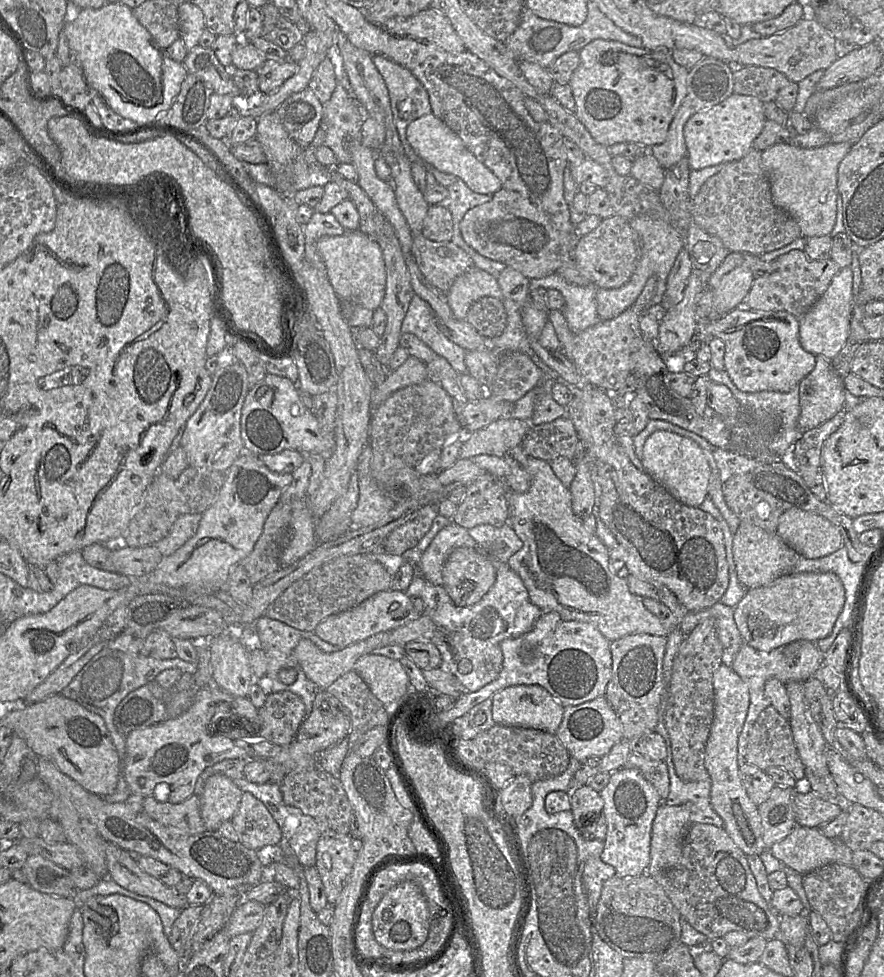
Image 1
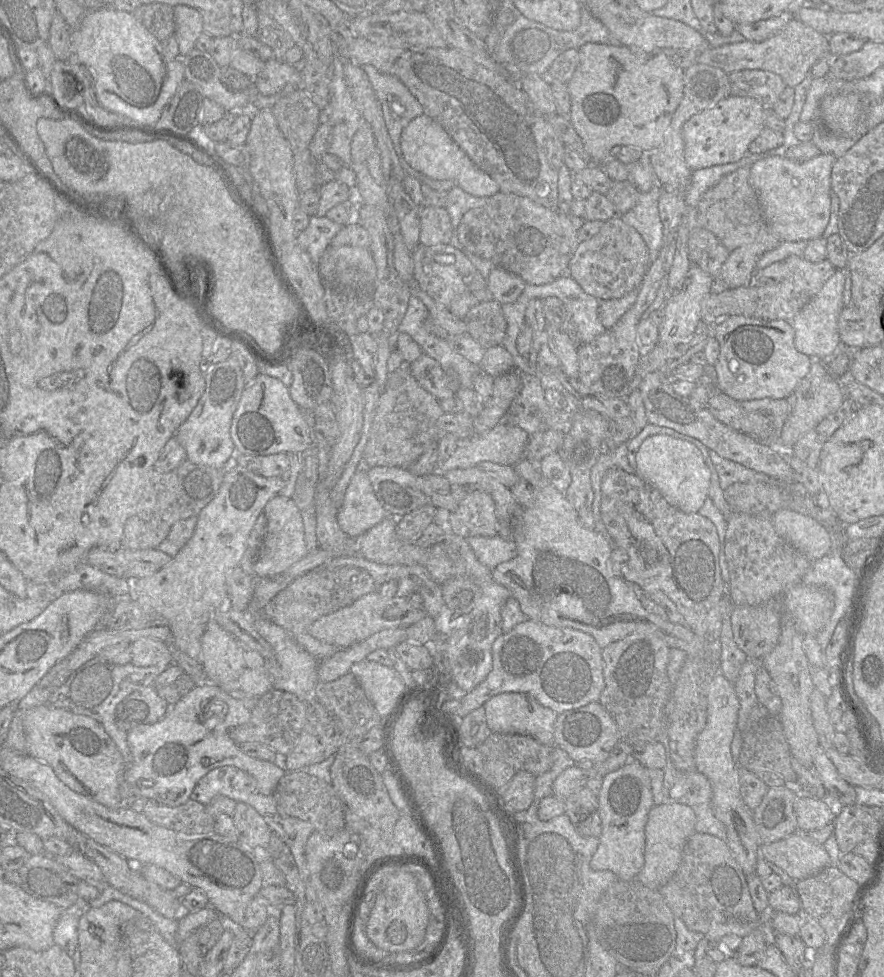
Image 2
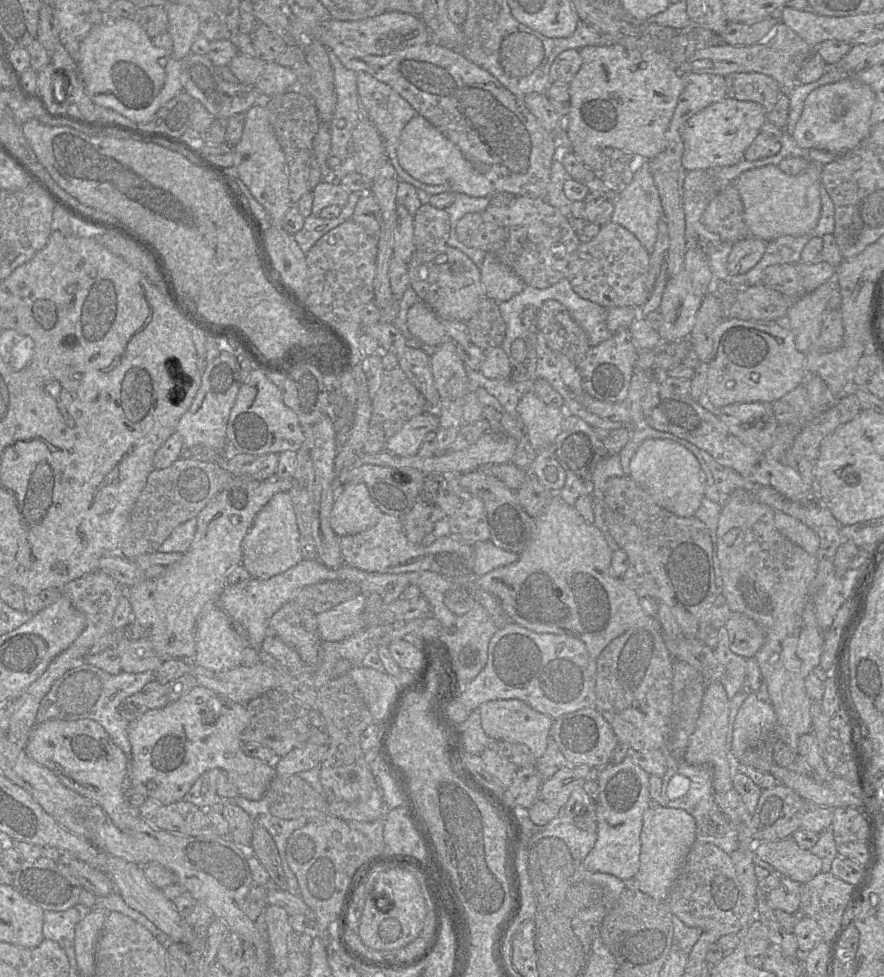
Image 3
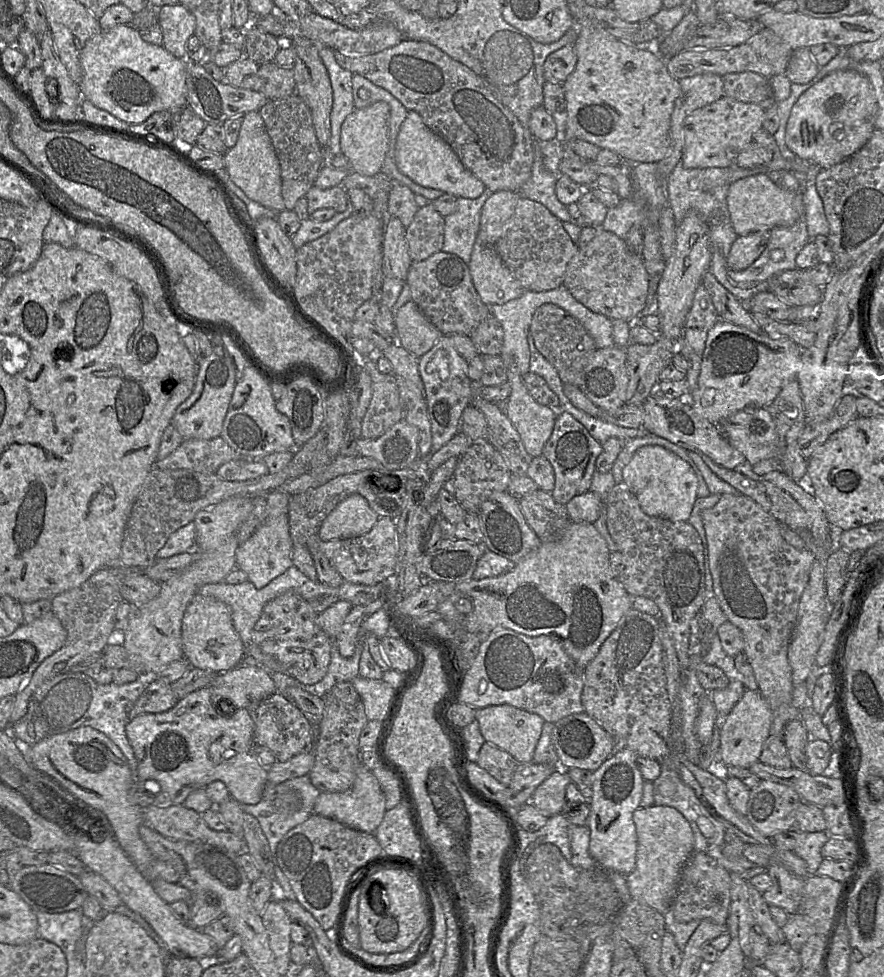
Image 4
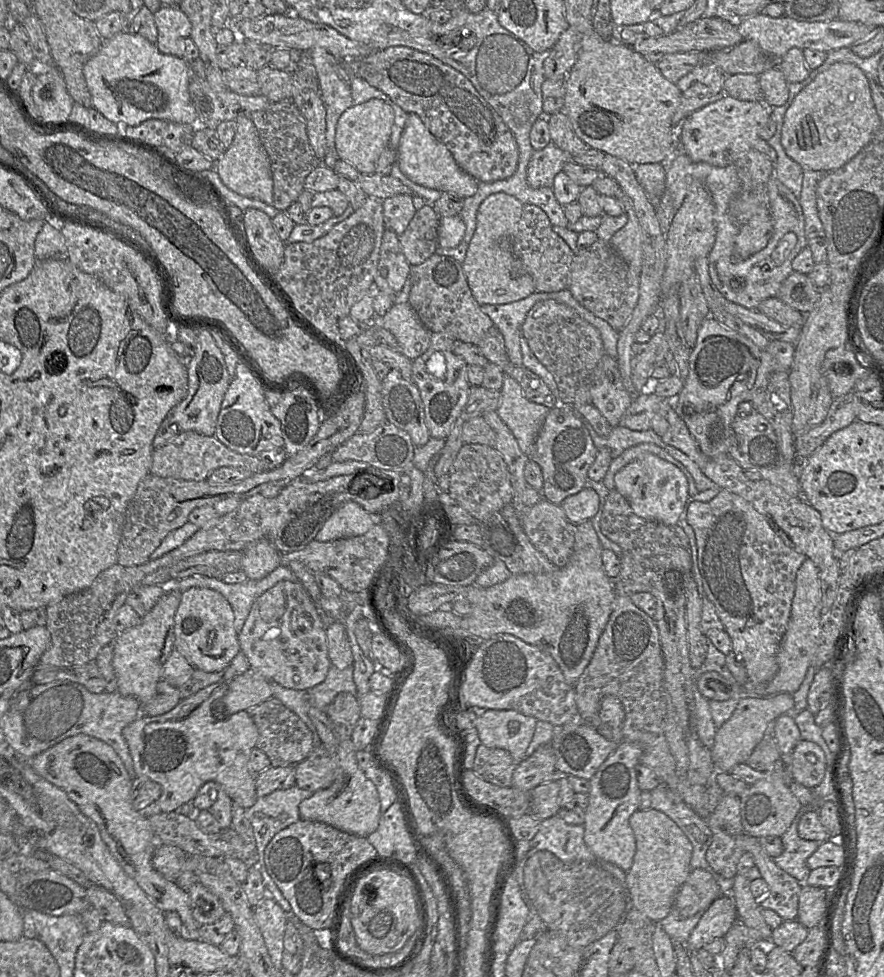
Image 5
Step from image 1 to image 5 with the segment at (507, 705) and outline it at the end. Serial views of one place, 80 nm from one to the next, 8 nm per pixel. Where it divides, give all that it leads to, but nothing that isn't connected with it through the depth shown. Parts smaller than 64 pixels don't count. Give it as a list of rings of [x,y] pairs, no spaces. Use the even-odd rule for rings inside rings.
[[[488,709],[479,711],[476,730],[481,744],[508,751],[522,761],[531,743],[537,719],[515,710]]]

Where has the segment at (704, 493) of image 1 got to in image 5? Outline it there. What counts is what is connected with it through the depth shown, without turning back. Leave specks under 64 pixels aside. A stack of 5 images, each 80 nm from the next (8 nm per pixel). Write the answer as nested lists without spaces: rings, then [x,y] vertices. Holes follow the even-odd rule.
[[[654,454],[638,458],[621,469],[615,475],[614,489],[629,502],[637,516],[671,526],[678,524],[689,499],[689,480],[685,473]]]

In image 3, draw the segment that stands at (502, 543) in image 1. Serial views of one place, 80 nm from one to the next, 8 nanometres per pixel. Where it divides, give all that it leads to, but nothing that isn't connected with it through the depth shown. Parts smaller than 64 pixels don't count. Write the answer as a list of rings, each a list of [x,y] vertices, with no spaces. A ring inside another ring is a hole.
[[[490,540],[471,544],[474,551],[473,572],[477,577],[515,562],[519,554],[498,548]]]

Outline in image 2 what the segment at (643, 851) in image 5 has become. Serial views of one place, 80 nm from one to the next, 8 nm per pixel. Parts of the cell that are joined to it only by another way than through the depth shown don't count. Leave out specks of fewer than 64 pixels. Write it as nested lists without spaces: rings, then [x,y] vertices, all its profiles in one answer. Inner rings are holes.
[[[681,803],[654,805],[648,812],[645,825],[645,861],[637,880],[655,890],[667,884],[680,866],[684,847],[695,832],[695,826],[696,816],[690,806]]]

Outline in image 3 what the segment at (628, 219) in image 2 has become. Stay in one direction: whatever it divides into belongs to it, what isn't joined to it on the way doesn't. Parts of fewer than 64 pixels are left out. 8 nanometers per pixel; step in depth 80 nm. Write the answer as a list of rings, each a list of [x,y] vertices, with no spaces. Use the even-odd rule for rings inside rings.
[[[650,160],[641,161],[640,167],[633,173],[631,182],[616,193],[613,205],[610,221],[632,232],[651,256],[658,237],[659,220],[663,218],[663,209],[659,191],[650,171]]]

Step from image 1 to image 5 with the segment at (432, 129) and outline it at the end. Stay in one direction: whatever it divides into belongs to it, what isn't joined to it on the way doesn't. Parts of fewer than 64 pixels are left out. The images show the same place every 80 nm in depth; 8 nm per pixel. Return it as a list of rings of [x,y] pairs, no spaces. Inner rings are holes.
[[[414,113],[409,114],[400,138],[398,164],[401,171],[419,185],[451,193],[462,199],[477,192],[479,181],[458,166],[447,147],[430,133],[420,117]]]

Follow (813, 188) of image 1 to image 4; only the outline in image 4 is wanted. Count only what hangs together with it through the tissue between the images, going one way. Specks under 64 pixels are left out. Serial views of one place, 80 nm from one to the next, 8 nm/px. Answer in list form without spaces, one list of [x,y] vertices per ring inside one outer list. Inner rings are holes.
[[[767,173],[744,177],[732,183],[728,190],[727,208],[733,229],[739,236],[770,232],[775,227],[790,227],[804,215],[801,192],[778,187]]]

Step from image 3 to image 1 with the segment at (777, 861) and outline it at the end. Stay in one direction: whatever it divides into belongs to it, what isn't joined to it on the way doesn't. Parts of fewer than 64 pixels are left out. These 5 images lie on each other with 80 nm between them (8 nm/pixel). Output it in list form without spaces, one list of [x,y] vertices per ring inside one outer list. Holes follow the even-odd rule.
[[[796,825],[783,840],[776,842],[766,850],[769,850],[785,867],[804,876],[814,870],[834,863],[835,841],[823,836],[819,828]]]

